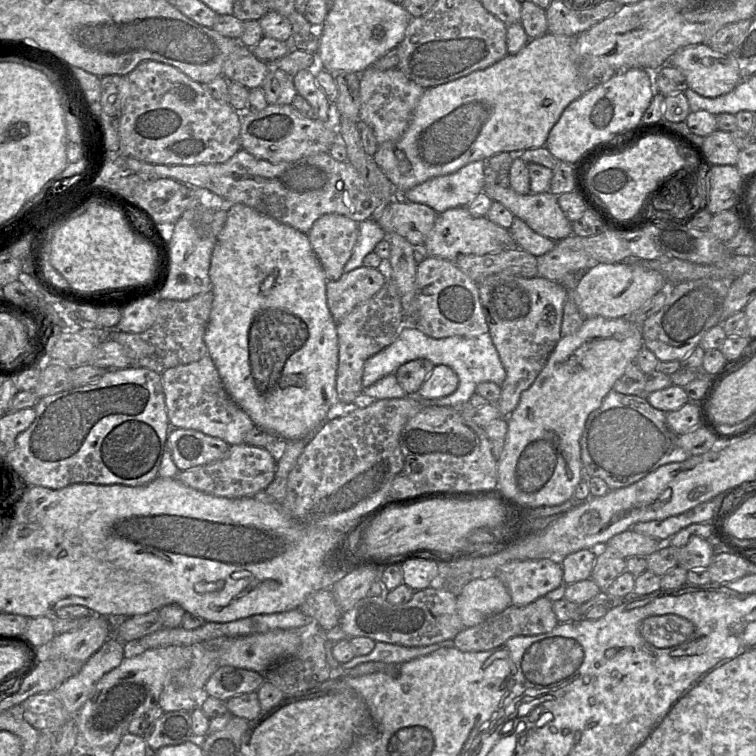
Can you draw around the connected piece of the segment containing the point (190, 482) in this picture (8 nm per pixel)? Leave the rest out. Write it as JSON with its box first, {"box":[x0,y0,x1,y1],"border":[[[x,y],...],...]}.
{"box":[174,444,277,498],"border":[[[248,444],[231,445],[217,461],[180,471],[174,477],[183,484],[203,493],[225,497],[242,498],[255,496],[269,486],[275,478],[277,462],[264,447]]]}

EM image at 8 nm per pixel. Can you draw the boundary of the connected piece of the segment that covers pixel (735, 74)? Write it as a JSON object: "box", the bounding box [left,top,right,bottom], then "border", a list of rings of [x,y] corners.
{"box":[667,44,745,98],"border":[[[707,44],[687,46],[673,54],[667,64],[676,67],[683,73],[690,89],[707,98],[725,95],[745,80],[742,79],[738,64],[732,54],[718,52]]]}

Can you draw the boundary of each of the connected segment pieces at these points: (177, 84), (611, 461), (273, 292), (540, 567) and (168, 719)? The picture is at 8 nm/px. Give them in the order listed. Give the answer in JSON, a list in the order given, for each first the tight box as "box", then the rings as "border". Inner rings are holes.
[{"box":[118,60,242,165],"border":[[[146,60],[126,75],[127,96],[123,100],[118,127],[119,153],[150,164],[194,165],[224,163],[242,147],[240,142],[241,114],[229,103],[215,100],[204,86],[177,68]]]},{"box":[580,389,690,490],"border":[[[613,389],[605,396],[600,407],[589,414],[580,446],[585,477],[603,479],[610,490],[629,486],[662,465],[682,462],[690,457],[680,446],[679,435],[667,424],[665,412],[654,408],[646,396],[625,395]]]},{"box":[204,204,339,441],"border":[[[244,204],[227,205],[226,221],[216,238],[212,252],[209,277],[212,283],[213,302],[204,333],[204,342],[207,347],[207,354],[217,368],[225,390],[233,401],[249,415],[255,426],[262,427],[277,438],[286,441],[308,439],[328,420],[330,408],[339,399],[336,391],[338,367],[337,322],[327,306],[324,269],[311,247],[307,234],[263,215]]]},{"box":[497,559,563,606],"border":[[[550,559],[514,560],[497,570],[498,577],[508,589],[512,605],[526,606],[563,584],[561,564]]]},{"box":[144,711,192,752],"border":[[[174,711],[164,712],[163,715],[149,724],[144,734],[144,739],[149,747],[150,752],[156,752],[165,746],[177,746],[190,741],[192,731],[191,712]]]}]

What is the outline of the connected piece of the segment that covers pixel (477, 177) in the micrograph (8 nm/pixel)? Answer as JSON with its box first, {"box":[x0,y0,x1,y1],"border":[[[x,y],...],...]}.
{"box":[403,161,486,214],"border":[[[486,161],[471,162],[455,173],[429,179],[408,190],[403,199],[425,204],[437,214],[451,208],[468,207],[484,191]]]}

